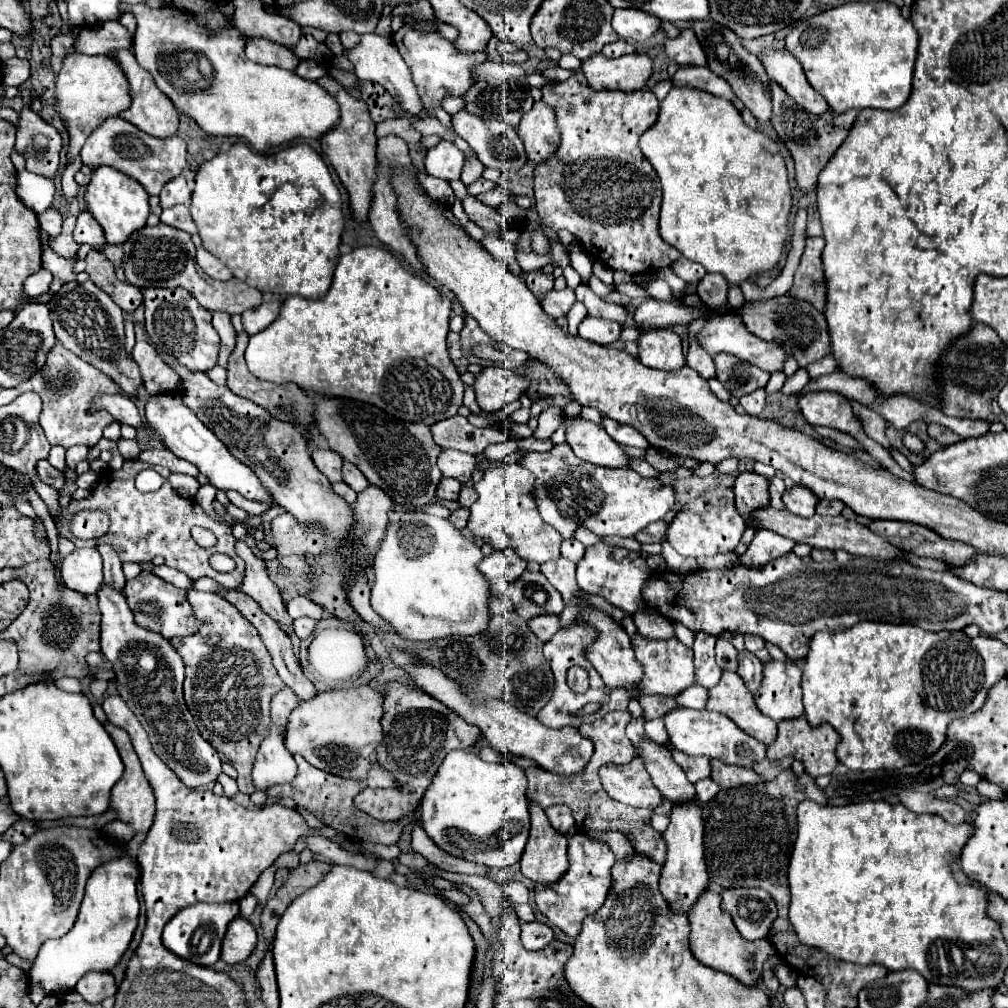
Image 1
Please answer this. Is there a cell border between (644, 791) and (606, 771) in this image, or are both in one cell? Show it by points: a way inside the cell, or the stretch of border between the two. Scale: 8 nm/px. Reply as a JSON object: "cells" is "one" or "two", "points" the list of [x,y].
{"cells":"one","points":[[640,792]]}

